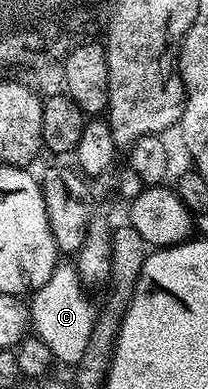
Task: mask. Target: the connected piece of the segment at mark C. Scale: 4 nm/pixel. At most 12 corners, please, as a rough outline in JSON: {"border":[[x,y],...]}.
{"border":[[59,263],[29,299],[31,329],[55,361],[81,360],[97,307]]}

